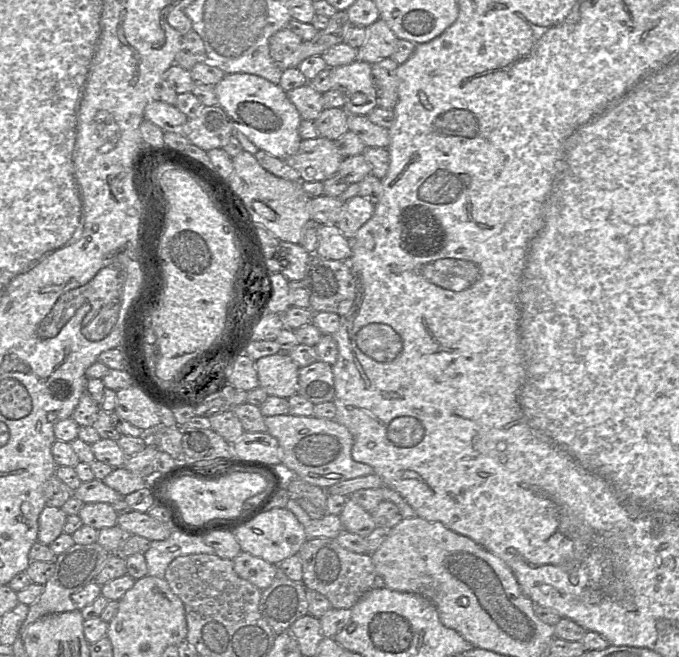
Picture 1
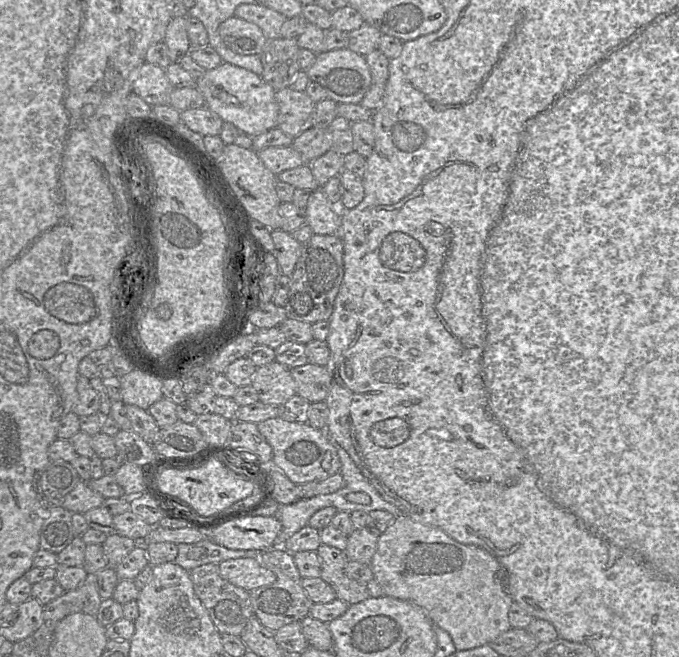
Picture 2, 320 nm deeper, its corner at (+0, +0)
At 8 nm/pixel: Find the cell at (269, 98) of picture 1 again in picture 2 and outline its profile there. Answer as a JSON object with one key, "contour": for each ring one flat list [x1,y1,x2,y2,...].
{"contour":[[222,62,218,67,206,70,196,80,195,86,203,95,205,106,223,122,236,126,242,134,256,137,278,125,279,106,275,99,276,91,252,71]]}

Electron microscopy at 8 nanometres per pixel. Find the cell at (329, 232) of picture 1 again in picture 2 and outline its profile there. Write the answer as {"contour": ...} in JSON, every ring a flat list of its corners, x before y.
{"contour":[[318,188,310,193,306,222,314,234,336,234,341,227,341,211,327,199,323,190]]}

